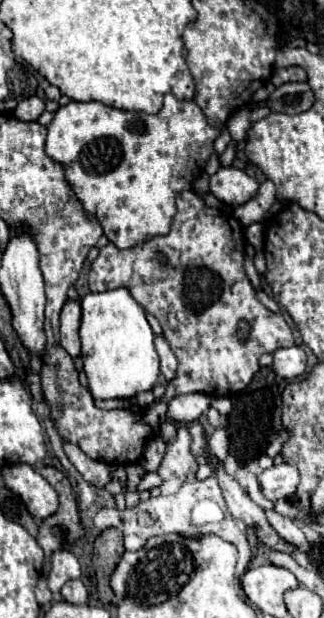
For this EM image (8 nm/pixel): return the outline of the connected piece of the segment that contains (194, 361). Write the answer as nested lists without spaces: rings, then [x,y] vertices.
[[[189,189],[179,193],[177,197],[177,215],[173,217],[173,225],[167,235],[153,237],[151,241],[131,249],[117,249],[113,243],[107,243],[99,251],[99,257],[93,261],[89,271],[91,291],[99,293],[119,287],[129,289],[133,299],[159,319],[163,335],[179,361],[177,375],[175,379],[167,381],[165,395],[143,411],[143,423],[149,425],[153,433],[159,433],[161,423],[165,423],[167,407],[173,397],[181,393],[205,393],[209,397],[225,397],[243,391],[251,383],[253,375],[259,371],[259,357],[263,353],[273,353],[295,343],[285,319],[269,311],[257,299],[257,293],[245,275],[243,259],[245,241],[243,225],[239,223],[239,219],[221,209],[207,207],[203,199]]]

